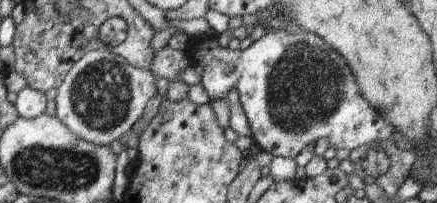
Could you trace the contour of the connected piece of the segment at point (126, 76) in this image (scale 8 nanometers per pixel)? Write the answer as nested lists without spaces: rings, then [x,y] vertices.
[[[106,46],[99,51],[88,52],[73,64],[65,80],[59,88],[56,88],[55,116],[80,139],[99,146],[107,146],[132,128],[133,124],[142,117],[147,102],[157,91],[155,76],[150,70],[146,71],[129,64],[122,56],[112,53]]]

